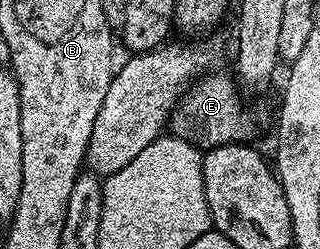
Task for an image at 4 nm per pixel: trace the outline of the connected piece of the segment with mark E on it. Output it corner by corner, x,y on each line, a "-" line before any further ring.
214,72
204,74
192,83
183,99
175,105
169,121
170,135
188,140
200,150
226,144
241,144
250,141
250,136
255,132
255,124
251,121
250,114
239,101
241,92
236,81
223,72

